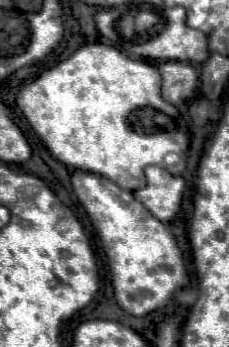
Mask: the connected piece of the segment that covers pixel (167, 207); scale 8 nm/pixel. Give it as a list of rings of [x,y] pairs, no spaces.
[[[150,165],[144,169],[146,185],[134,191],[134,197],[162,223],[170,221],[182,201],[184,179],[180,175],[172,175],[158,165]]]

